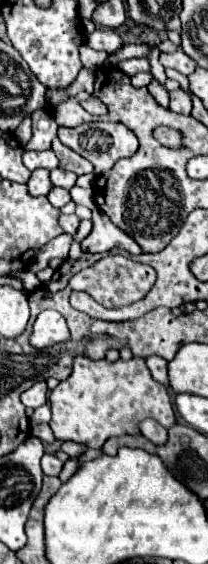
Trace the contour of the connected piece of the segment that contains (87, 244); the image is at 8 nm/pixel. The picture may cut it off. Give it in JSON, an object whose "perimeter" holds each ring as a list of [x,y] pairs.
{"perimeter":[[[100,209],[92,211],[92,222],[94,228],[92,232],[82,240],[82,250],[84,252],[108,252],[112,248],[124,248],[130,254],[140,254],[140,246],[118,226],[110,222],[110,218]]]}

